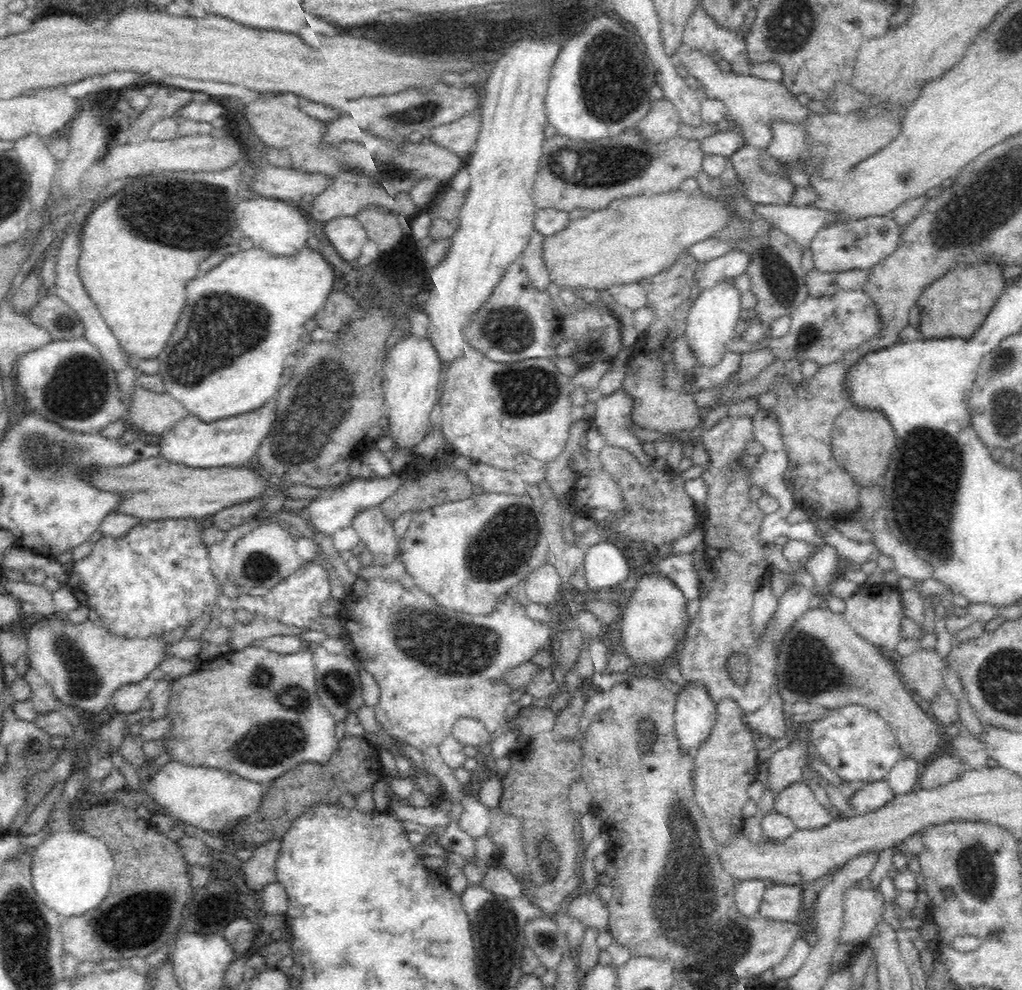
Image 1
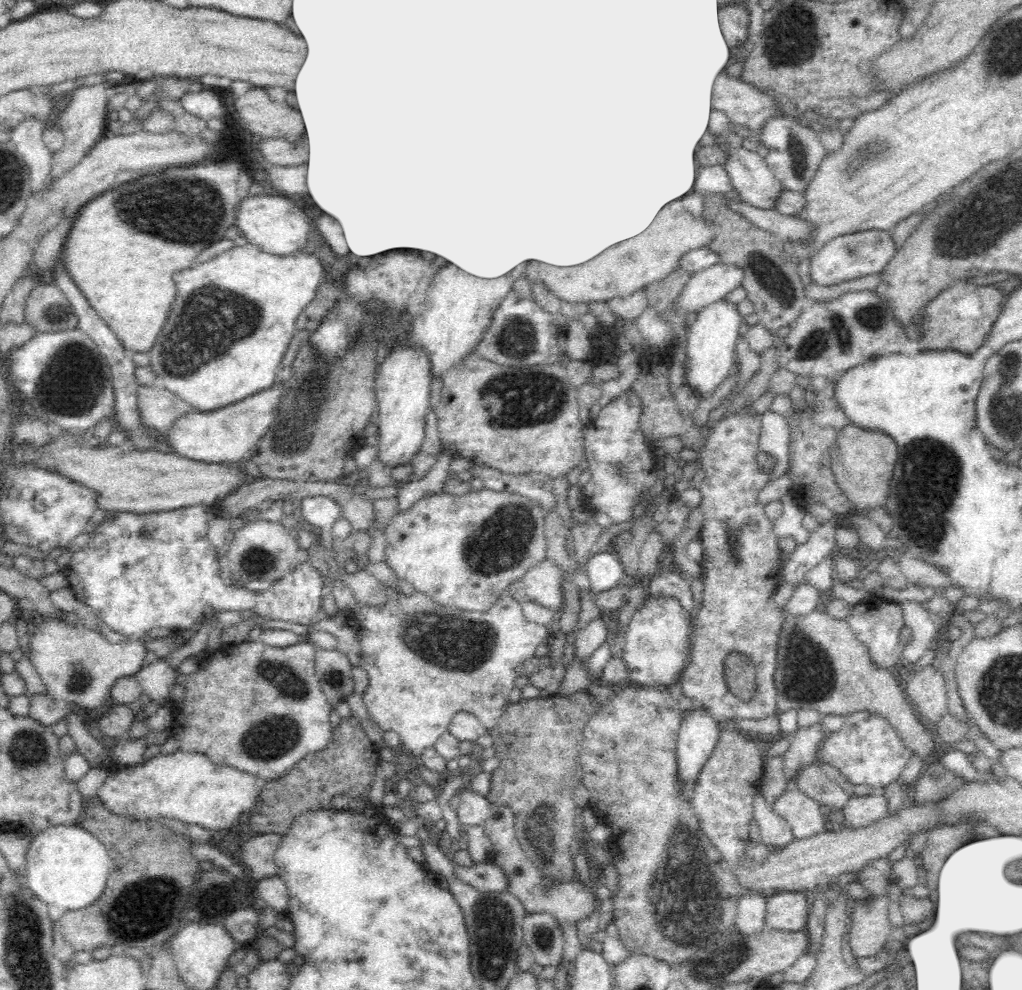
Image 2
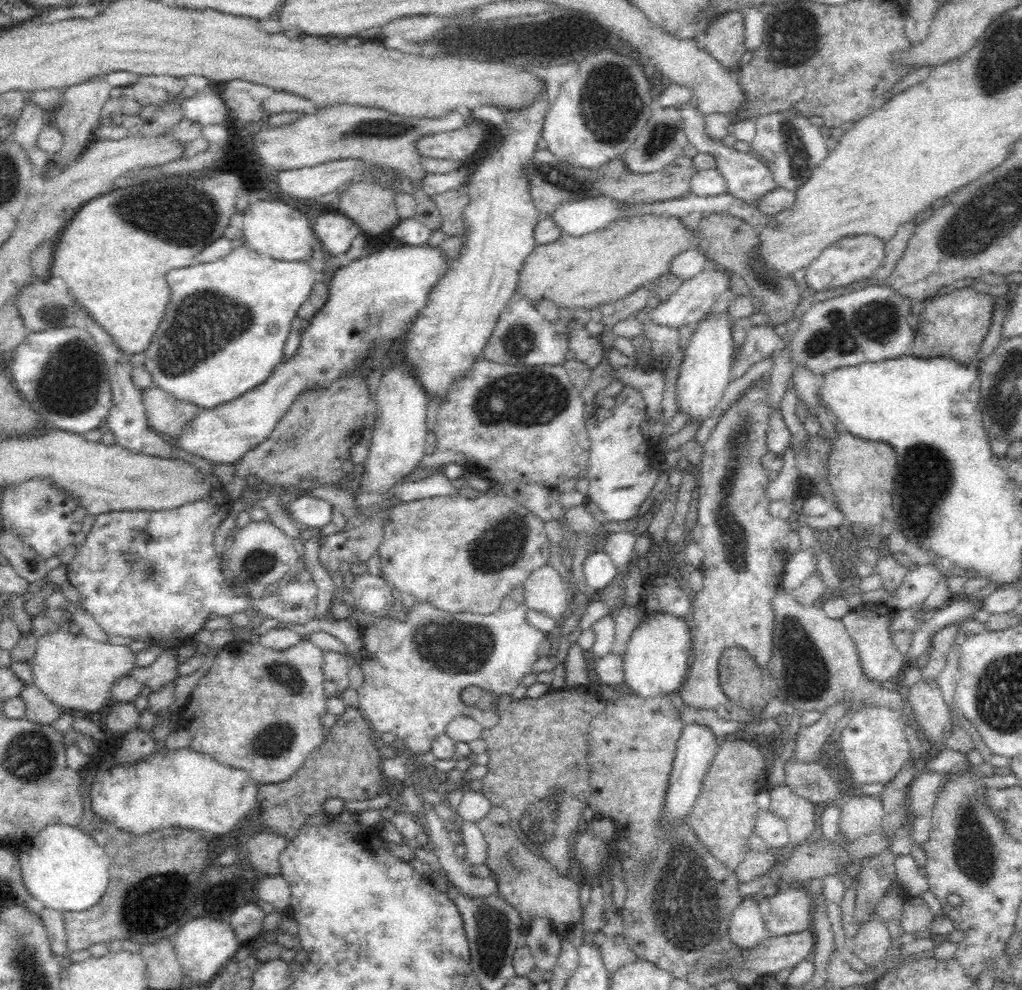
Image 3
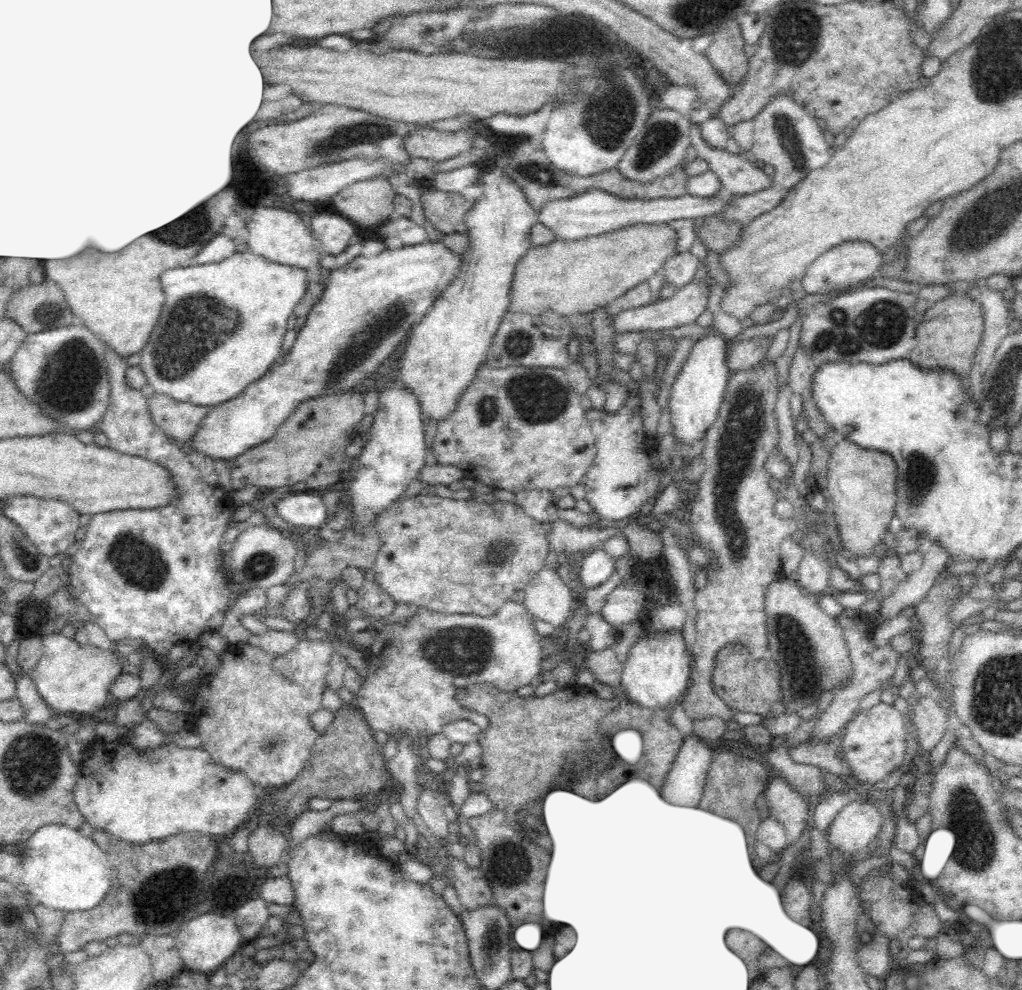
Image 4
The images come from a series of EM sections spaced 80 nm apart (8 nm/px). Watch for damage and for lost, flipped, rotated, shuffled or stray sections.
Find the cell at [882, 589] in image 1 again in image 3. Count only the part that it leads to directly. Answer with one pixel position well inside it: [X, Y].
[872, 629]

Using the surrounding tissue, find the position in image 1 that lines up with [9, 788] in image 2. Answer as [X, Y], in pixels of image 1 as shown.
[12, 795]

